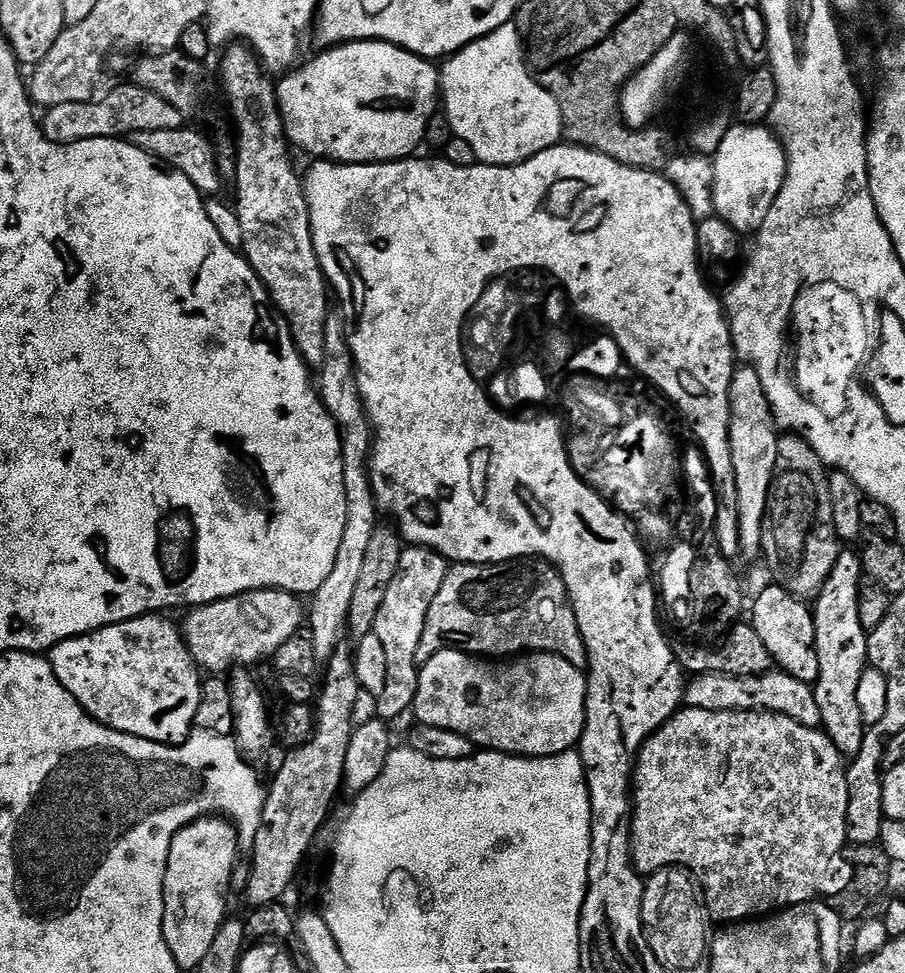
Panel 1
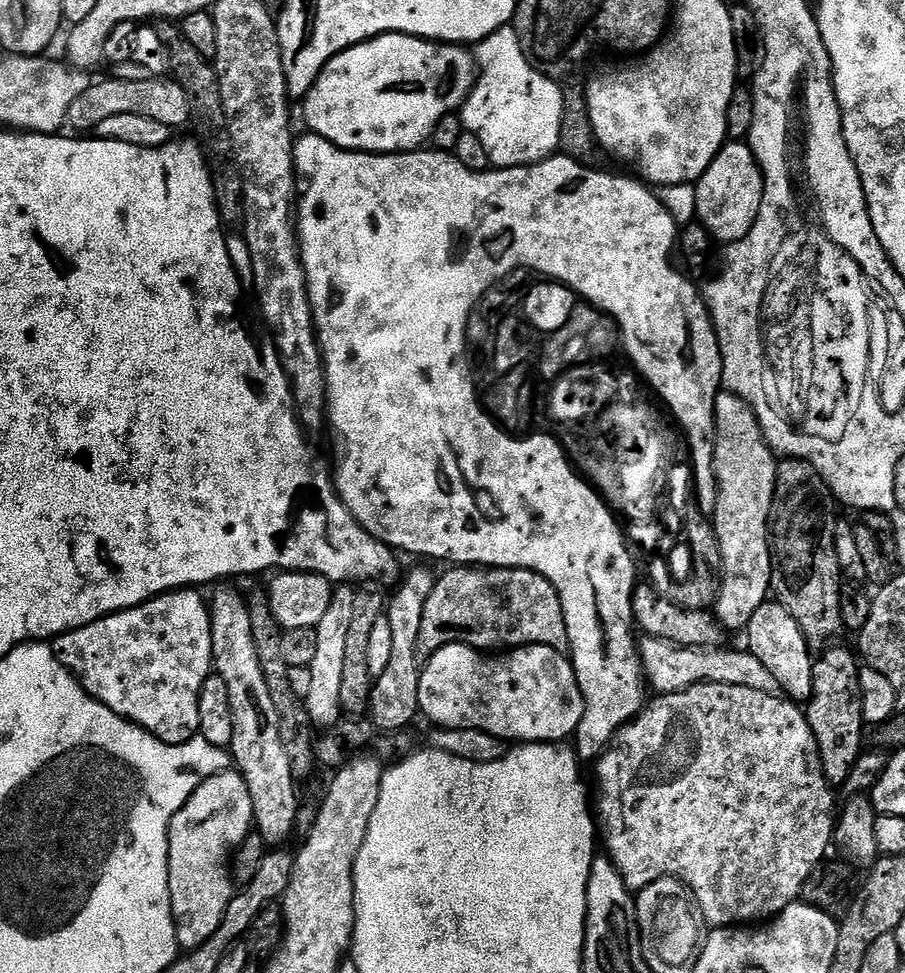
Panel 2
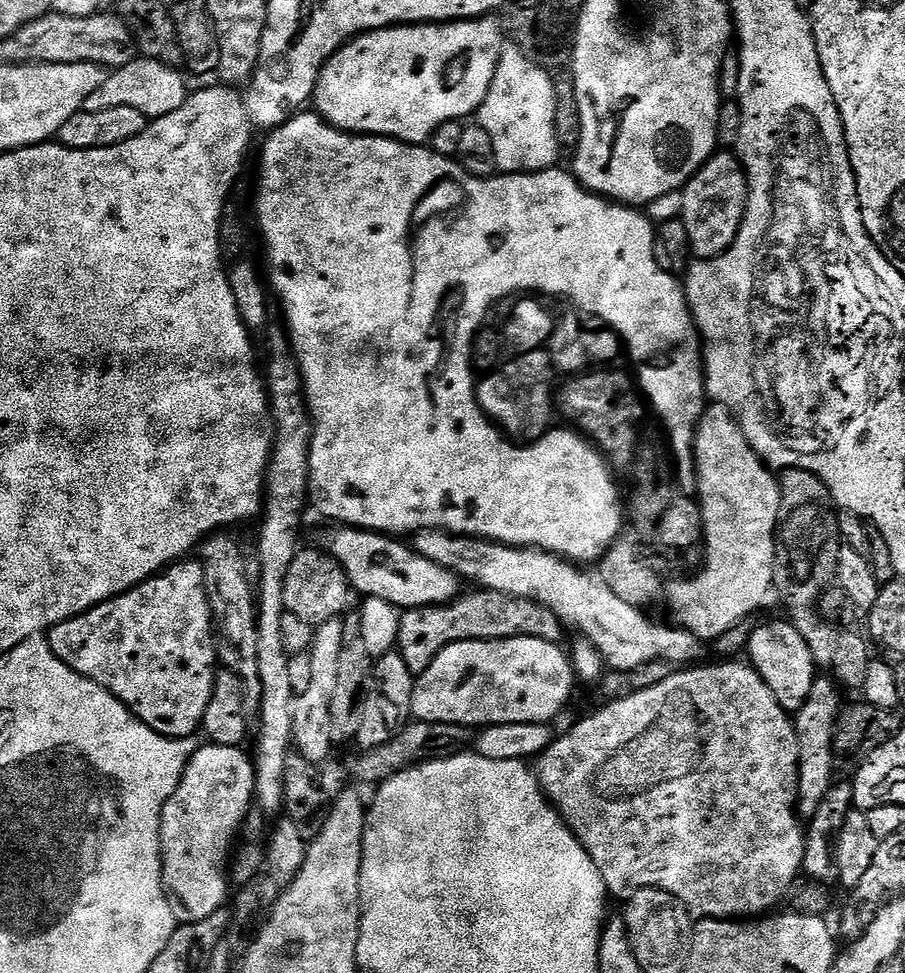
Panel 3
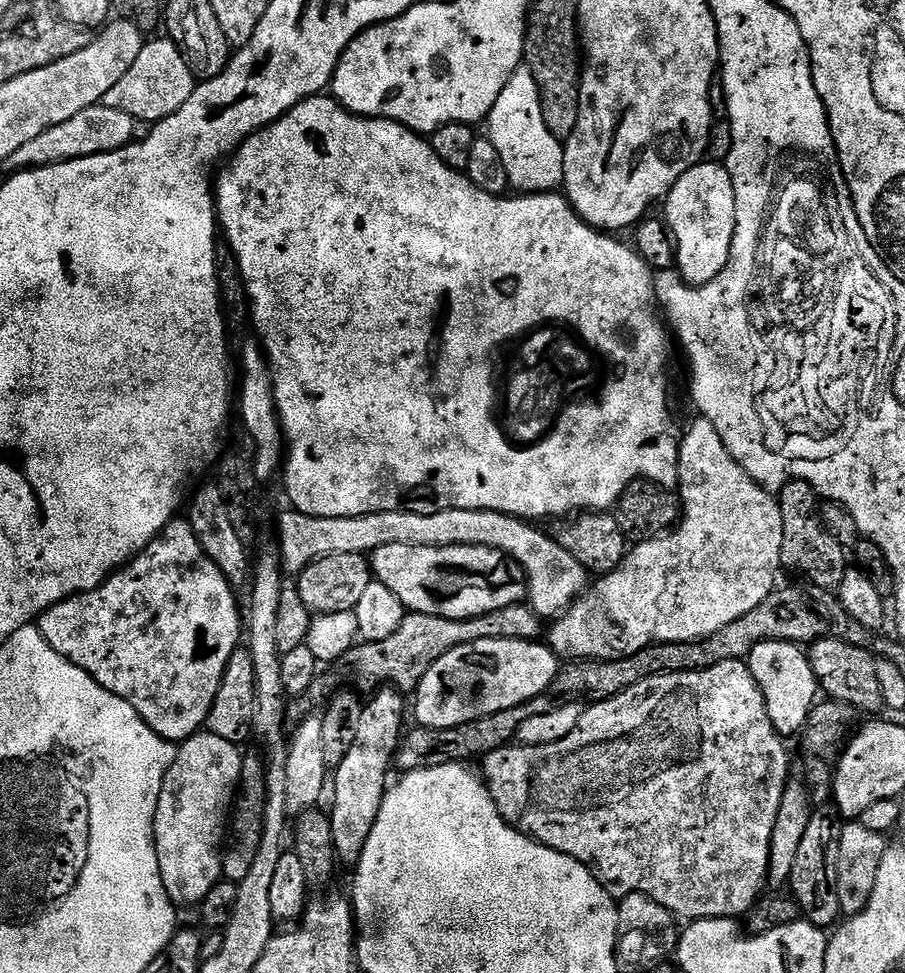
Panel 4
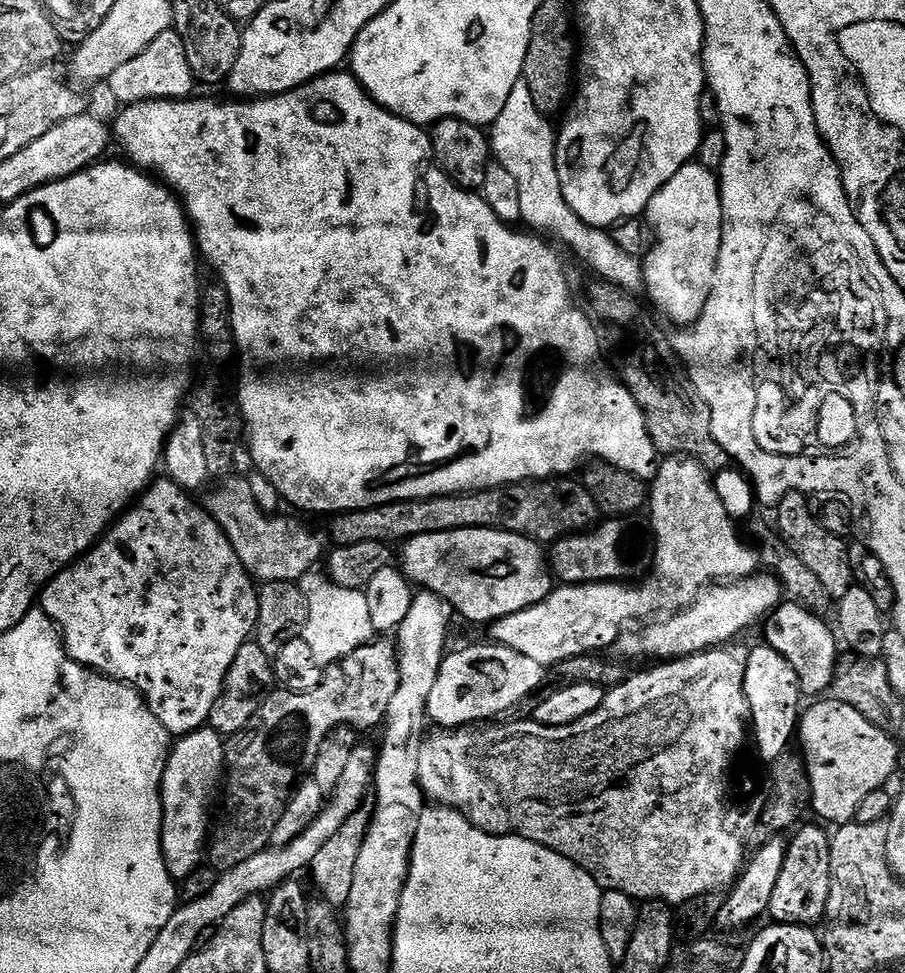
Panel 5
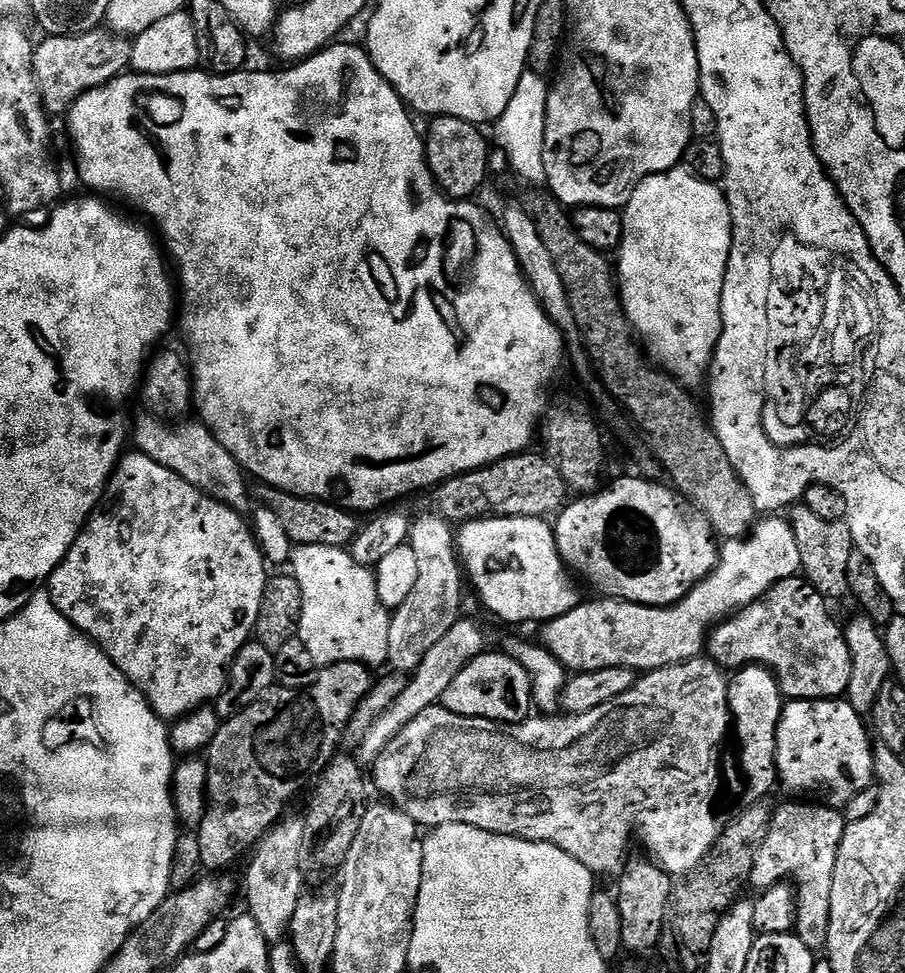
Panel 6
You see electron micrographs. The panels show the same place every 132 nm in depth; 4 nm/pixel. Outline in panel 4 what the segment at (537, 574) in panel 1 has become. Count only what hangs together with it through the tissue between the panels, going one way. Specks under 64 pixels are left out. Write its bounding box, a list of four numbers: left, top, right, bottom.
[346,602,542,694]

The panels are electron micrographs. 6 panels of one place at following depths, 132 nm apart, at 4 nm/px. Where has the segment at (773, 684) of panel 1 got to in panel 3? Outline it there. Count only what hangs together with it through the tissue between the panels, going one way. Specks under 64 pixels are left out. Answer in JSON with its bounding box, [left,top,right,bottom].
[410,528,702,672]

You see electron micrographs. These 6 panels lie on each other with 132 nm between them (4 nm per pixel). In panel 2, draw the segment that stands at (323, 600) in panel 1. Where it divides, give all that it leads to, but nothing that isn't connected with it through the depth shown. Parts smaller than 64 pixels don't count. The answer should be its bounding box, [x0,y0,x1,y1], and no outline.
[303,586,356,730]

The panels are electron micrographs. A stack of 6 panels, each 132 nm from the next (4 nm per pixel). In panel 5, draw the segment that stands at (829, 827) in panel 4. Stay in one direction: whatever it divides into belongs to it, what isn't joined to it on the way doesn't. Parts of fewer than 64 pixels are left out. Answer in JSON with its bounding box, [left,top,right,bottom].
[767,823,832,926]

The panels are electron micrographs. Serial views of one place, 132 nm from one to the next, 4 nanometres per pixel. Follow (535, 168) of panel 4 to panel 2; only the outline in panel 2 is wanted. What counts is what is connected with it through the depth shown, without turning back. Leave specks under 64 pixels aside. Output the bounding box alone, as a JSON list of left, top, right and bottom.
[458,27,566,168]

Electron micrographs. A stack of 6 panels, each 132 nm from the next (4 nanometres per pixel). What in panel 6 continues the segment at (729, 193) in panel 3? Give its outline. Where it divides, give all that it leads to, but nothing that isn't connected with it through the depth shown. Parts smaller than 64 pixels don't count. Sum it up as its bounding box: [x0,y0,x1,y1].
[618,166,732,390]

